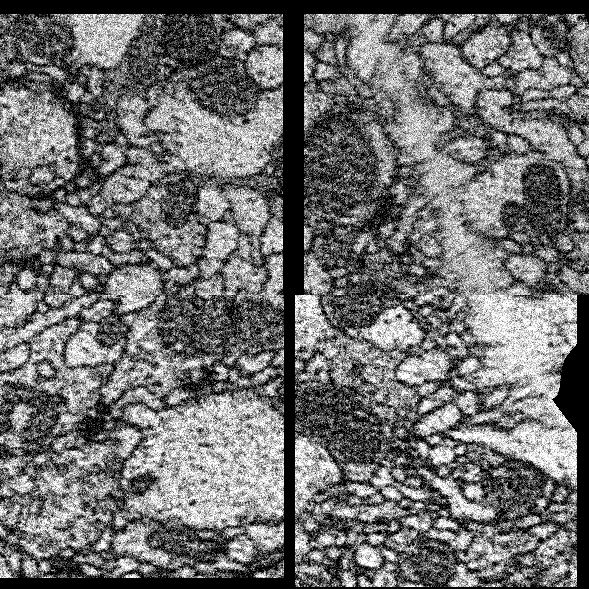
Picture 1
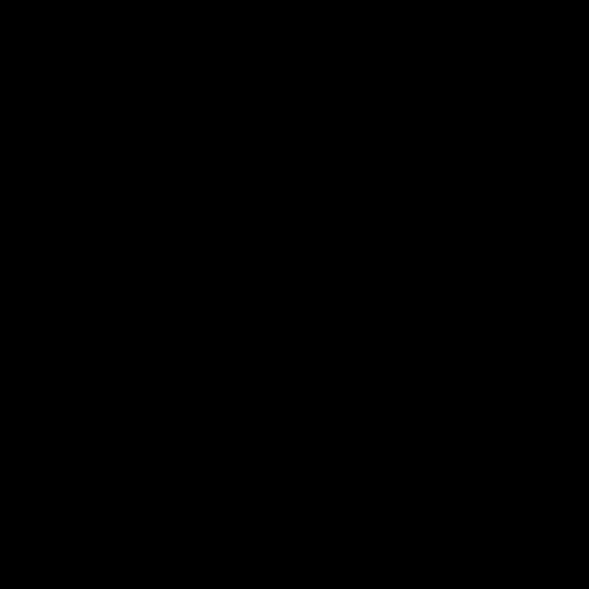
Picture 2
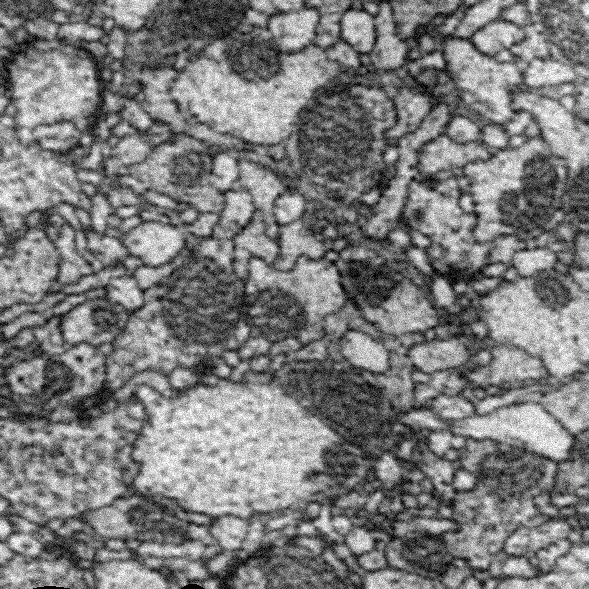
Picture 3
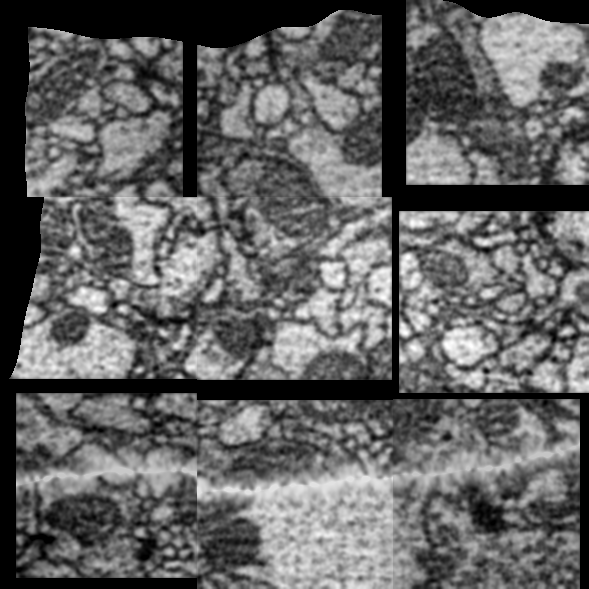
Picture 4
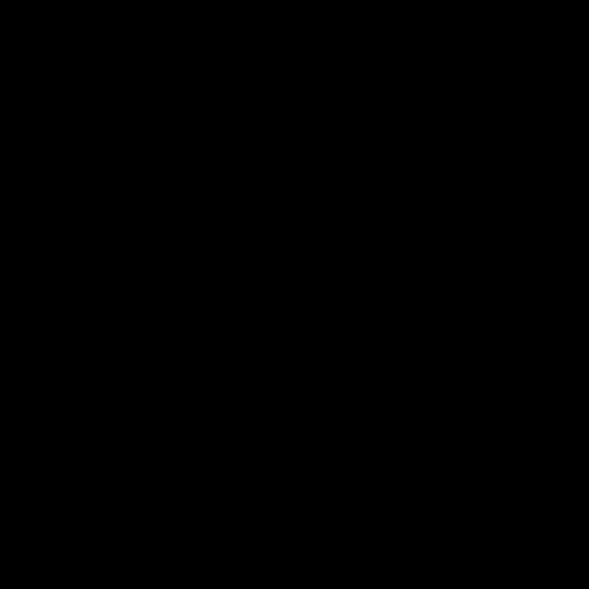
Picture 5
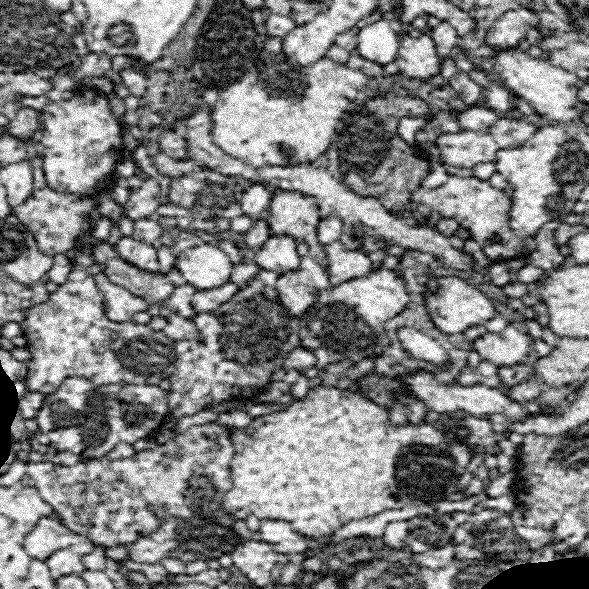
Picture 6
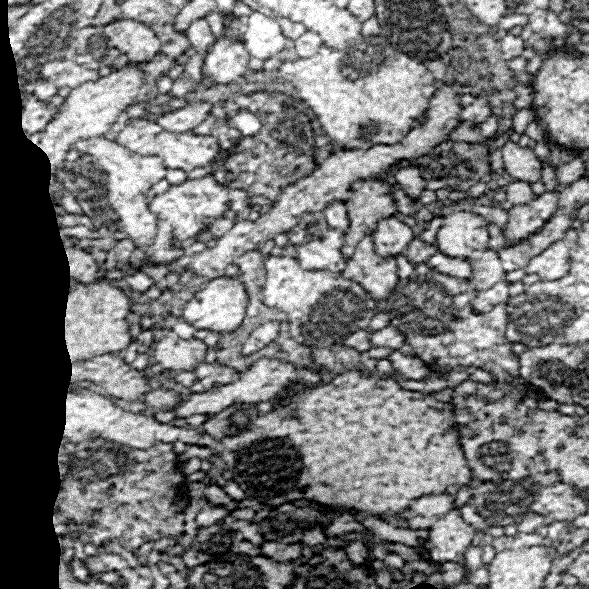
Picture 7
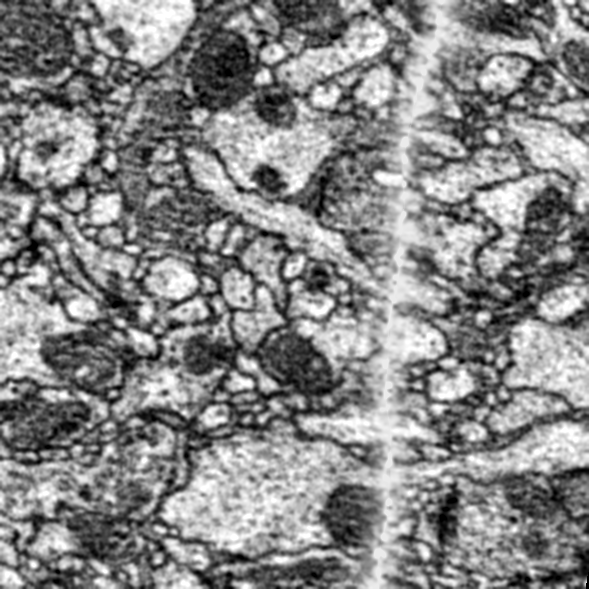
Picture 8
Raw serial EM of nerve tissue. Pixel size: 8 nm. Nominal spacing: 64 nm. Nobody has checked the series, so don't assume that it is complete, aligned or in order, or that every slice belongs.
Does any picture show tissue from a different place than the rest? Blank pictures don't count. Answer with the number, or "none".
none

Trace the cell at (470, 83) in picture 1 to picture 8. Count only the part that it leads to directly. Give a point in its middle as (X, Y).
(549, 147)

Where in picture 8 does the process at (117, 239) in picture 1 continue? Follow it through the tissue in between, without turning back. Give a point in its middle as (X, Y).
(110, 237)

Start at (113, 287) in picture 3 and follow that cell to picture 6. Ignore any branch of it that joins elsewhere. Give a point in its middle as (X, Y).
(179, 329)

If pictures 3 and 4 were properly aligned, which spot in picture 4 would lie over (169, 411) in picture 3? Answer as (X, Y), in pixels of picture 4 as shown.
(405, 506)

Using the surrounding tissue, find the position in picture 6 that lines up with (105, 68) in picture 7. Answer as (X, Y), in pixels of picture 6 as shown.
(541, 56)

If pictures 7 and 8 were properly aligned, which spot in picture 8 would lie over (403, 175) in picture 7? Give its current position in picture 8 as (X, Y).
(228, 220)

